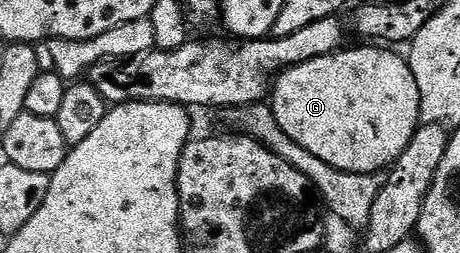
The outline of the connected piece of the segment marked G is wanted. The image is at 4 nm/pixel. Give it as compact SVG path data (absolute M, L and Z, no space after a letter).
M390 47L343 48L327 57L293 65L278 74L272 85L272 108L280 127L300 147L312 151L340 171L353 173L380 173L389 170L408 147L418 129L420 118L420 91L412 79L409 60Z

